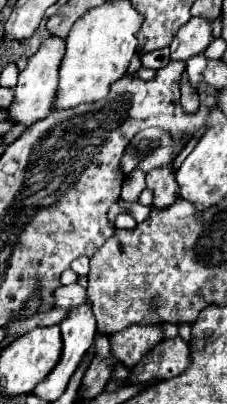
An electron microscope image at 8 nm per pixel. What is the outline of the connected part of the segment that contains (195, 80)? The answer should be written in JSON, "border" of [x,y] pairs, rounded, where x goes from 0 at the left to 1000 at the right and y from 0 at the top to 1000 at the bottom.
{"border":[[[877,134],[877,139],[850,139],[850,144],[833,144],[824,153],[815,153],[815,168],[824,168],[824,183],[833,183],[833,198],[841,198],[841,208],[850,213],[868,213],[894,193],[885,193],[885,178],[894,178],[894,168],[912,163],[912,149],[903,149],[903,139],[894,134]]]}

